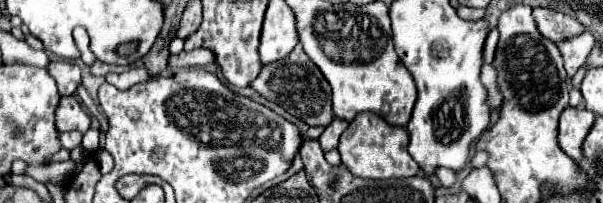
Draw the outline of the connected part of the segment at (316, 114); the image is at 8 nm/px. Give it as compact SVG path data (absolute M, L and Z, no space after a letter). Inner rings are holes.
M299 44L287 58L263 66L259 78L251 86L267 100L283 106L289 114L303 120L307 126L329 126L335 118L331 108L331 86L321 76L321 70L307 58L303 46Z

